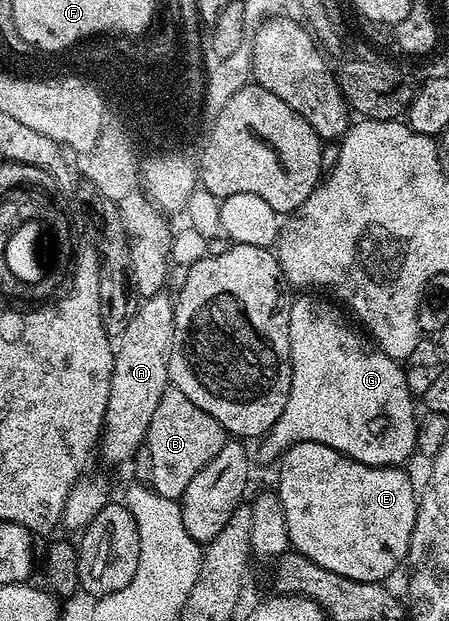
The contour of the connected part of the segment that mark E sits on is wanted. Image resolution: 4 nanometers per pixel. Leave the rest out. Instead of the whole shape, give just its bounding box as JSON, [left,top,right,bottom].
[275,442,418,584]

